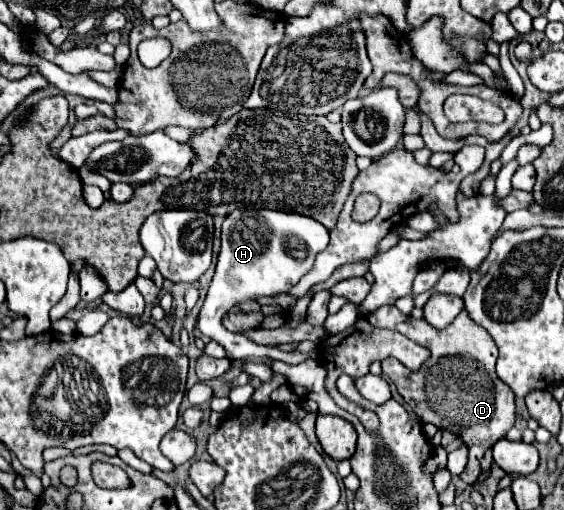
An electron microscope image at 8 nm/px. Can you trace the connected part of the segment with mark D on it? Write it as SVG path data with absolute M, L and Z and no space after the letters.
M388 305L370 313L368 321L372 327L394 329L430 349L430 359L416 373L408 371L396 359L384 359L382 371L394 381L398 393L414 409L422 423L434 423L436 427L444 427L456 433L468 445L470 457L460 477L462 481L472 485L480 477L480 461L486 449L490 449L498 439L506 437L506 433L514 427L516 407L512 389L508 389L494 371L498 357L496 345L484 329L472 329L472 319L466 311L462 311L460 315L448 327L434 329L426 319L408 317L400 313L394 305Z

